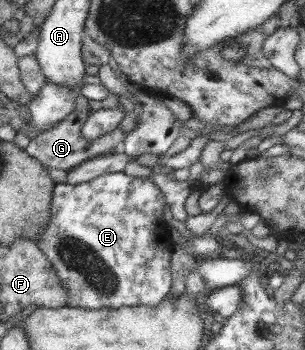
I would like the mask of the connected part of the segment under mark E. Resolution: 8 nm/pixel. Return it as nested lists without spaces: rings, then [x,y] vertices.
[[[124,172],[97,176],[88,182],[69,185],[54,183],[49,204],[49,220],[36,238],[39,248],[67,290],[66,306],[88,310],[120,307],[156,308],[171,288],[169,259],[173,249],[169,227],[163,225],[161,211],[167,205],[159,188],[147,177],[131,178]]]

